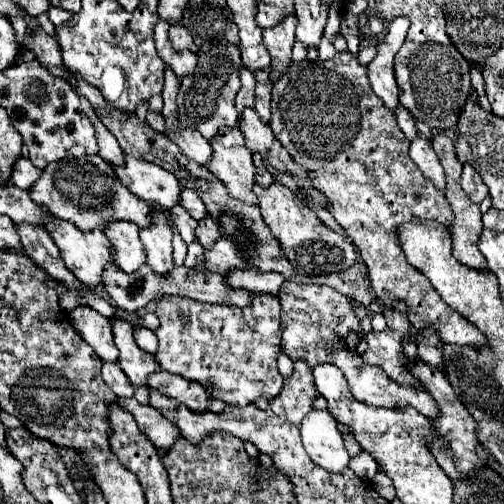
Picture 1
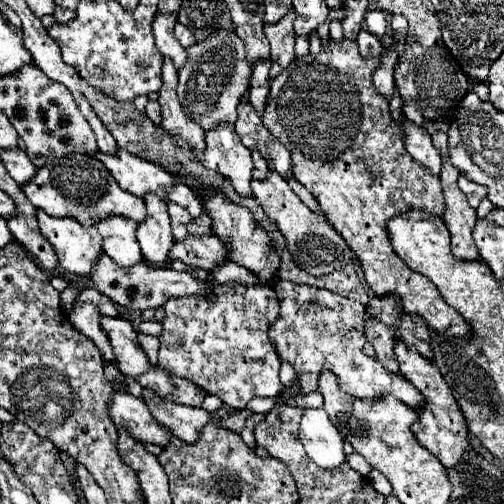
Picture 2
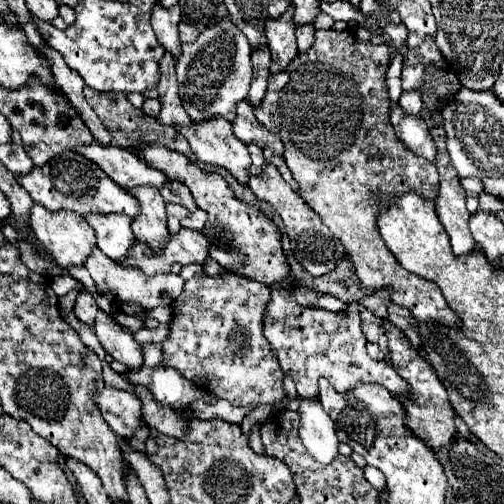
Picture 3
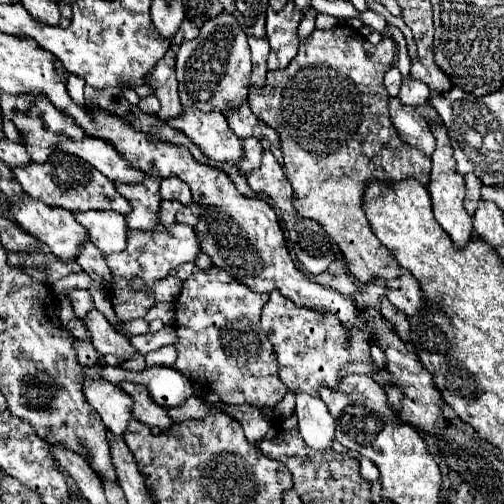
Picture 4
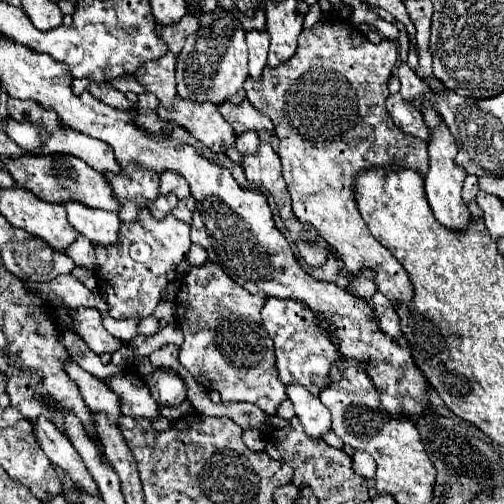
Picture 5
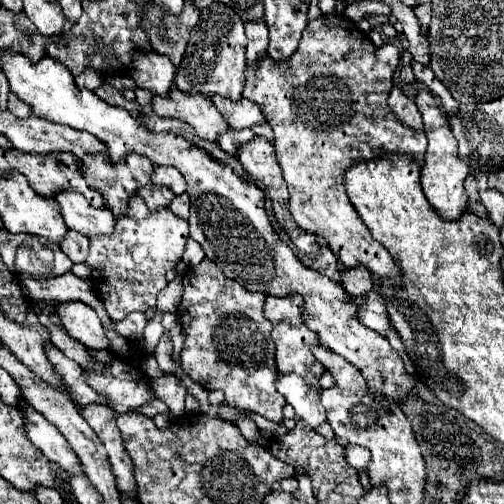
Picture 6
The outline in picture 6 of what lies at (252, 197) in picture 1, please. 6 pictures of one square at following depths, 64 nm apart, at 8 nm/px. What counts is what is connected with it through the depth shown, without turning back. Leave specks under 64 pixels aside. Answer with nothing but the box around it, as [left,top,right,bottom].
[152,88,230,142]

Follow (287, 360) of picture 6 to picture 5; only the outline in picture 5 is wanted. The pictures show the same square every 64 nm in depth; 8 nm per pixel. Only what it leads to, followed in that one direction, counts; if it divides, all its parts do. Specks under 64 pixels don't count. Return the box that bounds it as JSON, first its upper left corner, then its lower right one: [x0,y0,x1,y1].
[262,296,342,394]

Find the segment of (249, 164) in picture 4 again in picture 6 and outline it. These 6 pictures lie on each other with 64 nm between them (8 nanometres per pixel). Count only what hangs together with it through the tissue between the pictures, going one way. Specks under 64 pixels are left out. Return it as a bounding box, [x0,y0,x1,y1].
[218,128,254,156]

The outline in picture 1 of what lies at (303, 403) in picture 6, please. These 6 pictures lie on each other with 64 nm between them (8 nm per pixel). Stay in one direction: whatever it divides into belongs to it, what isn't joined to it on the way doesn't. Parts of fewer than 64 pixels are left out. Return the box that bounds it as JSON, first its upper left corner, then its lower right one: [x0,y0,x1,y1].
[300,412,350,474]

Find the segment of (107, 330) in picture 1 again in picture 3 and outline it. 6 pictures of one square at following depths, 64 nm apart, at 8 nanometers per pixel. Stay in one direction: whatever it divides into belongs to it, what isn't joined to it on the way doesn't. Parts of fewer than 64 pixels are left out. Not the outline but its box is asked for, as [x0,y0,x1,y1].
[74,292,98,330]

